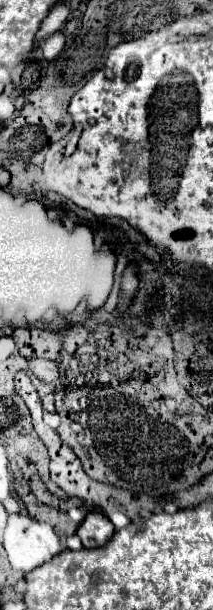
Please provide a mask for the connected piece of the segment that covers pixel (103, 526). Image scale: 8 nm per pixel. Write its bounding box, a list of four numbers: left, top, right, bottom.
[76,511,114,549]

